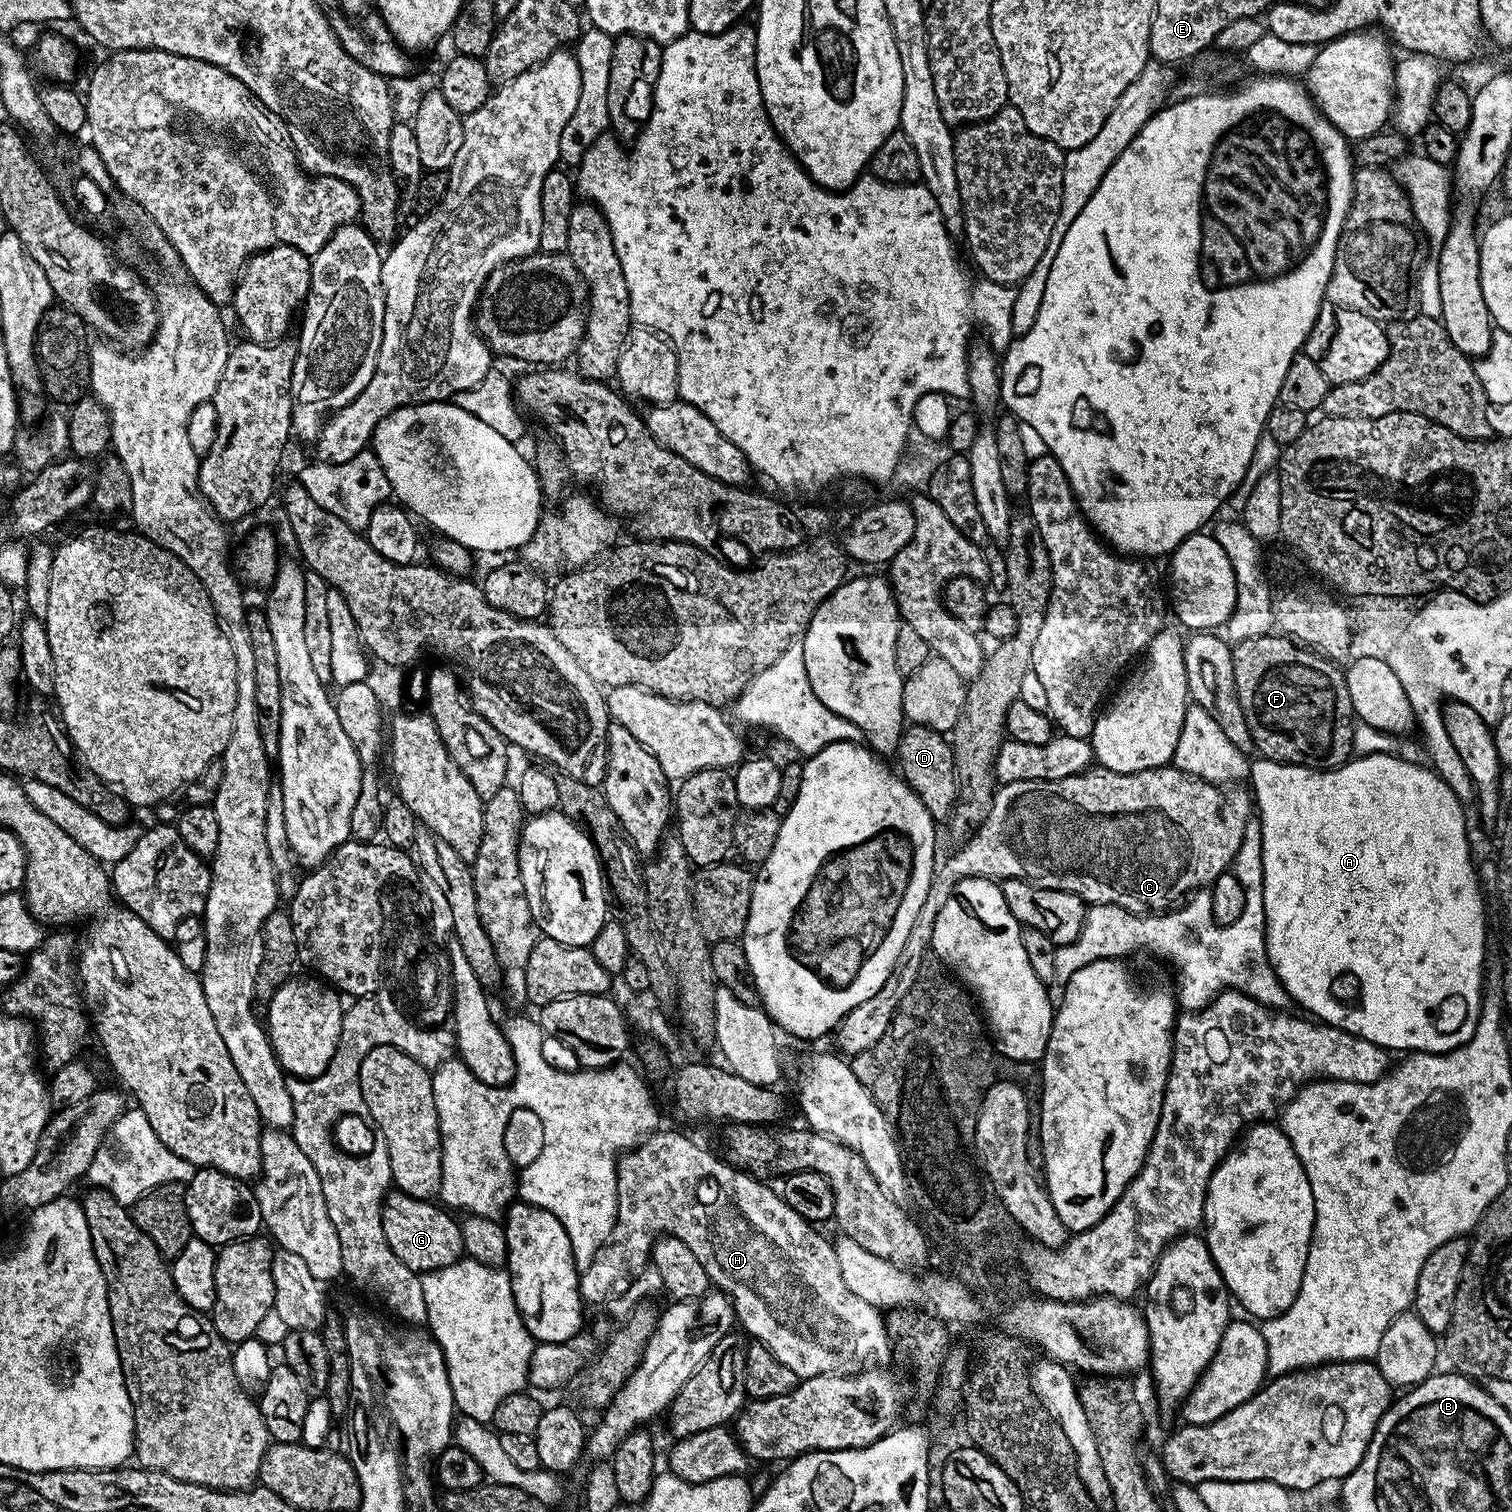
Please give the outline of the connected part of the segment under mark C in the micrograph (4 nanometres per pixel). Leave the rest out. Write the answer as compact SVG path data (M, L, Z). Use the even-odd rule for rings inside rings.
M1092 766L1057 780L1019 780L1000 784L999 794L993 796L986 818L975 825L971 835L961 843L965 844L957 850L956 857L945 864L943 861L933 871L926 902L922 902L922 910L918 910L918 918L914 918L914 926L910 926L910 938L906 938L906 946L902 954L898 954L898 962L894 962L890 978L882 982L882 990L878 990L874 998L862 1002L862 1006L854 1006L839 1025L840 1034L836 1038L840 1043L839 1051L848 1058L857 1056L870 1050L870 1046L886 1034L896 1007L909 993L918 975L919 963L930 952L936 915L938 910L942 910L957 880L966 876L984 876L997 882L1027 880L1041 888L1066 890L1083 898L1088 906L1113 904L1137 914L1163 914L1191 897L1195 888L1207 889L1223 872L1231 869L1238 846L1242 844L1246 822L1254 816L1254 797L1247 787L1242 787L1223 788L1173 766L1134 774Z

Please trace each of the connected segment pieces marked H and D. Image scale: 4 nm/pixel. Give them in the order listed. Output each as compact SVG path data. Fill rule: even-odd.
M657 1130L652 1135L644 1137L635 1148L623 1153L617 1159L616 1221L606 1245L606 1252L612 1255L617 1270L624 1276L629 1275L628 1277L639 1273L649 1263L653 1244L665 1233L678 1238L678 1242L686 1242L687 1248L694 1254L694 1258L698 1258L698 1262L702 1262L709 1281L731 1299L732 1309L739 1327L741 1324L745 1328L743 1331L749 1337L752 1335L752 1338L766 1345L774 1354L774 1358L778 1358L778 1362L790 1366L790 1370L794 1370L797 1378L807 1378L817 1374L840 1374L845 1370L856 1370L867 1365L871 1361L868 1360L871 1356L886 1351L888 1348L888 1332L884 1329L883 1318L880 1317L883 1316L881 1309L870 1306L870 1302L862 1302L862 1298L858 1298L858 1294L854 1294L854 1290L850 1290L850 1286L846 1286L846 1282L842 1282L842 1270L838 1270L838 1258L836 1257L833 1241L831 1239L827 1240L824 1236L819 1236L816 1233L819 1231L813 1225L800 1217L794 1210L790 1210L790 1206L785 1202L779 1191L771 1192L766 1185L759 1184L756 1181L759 1179L755 1175L749 1174L723 1159L721 1160L716 1156L711 1156L702 1145L695 1144L690 1137L683 1136L680 1132L663 1132L663 1130Z
M909 723L900 733L900 744L894 753L900 759L899 775L918 794L922 806L937 822L947 821L951 817L958 799L956 767L952 761L952 746L949 737L921 724Z

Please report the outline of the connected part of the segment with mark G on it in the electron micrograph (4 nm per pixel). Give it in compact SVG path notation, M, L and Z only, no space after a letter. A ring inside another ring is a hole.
M389 1191L388 1195L384 1198L382 1230L386 1234L386 1242L390 1242L390 1250L394 1250L394 1254L398 1254L400 1261L406 1266L410 1266L410 1270L417 1274L445 1268L457 1263L465 1255L457 1217L451 1211L445 1210L439 1203L432 1200L415 1200L404 1192Z

